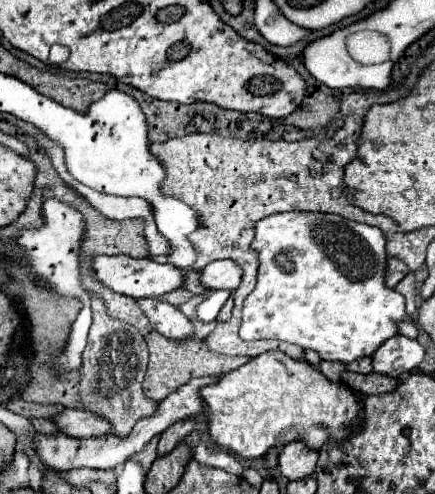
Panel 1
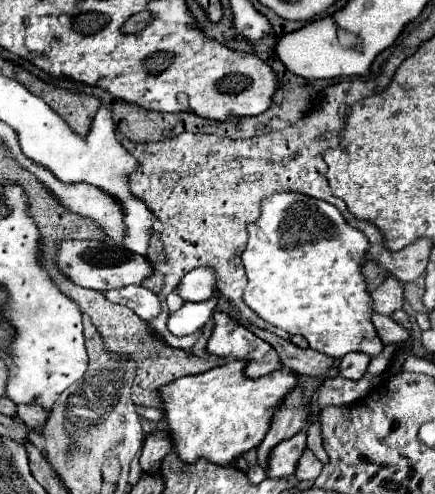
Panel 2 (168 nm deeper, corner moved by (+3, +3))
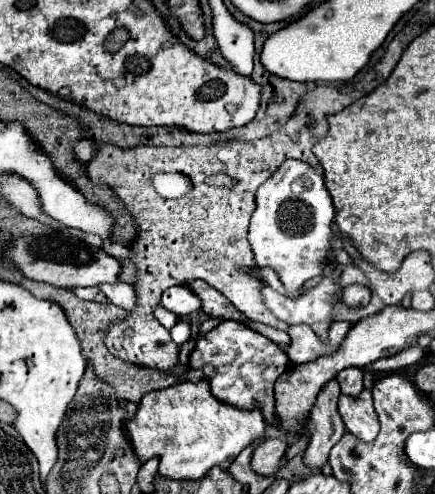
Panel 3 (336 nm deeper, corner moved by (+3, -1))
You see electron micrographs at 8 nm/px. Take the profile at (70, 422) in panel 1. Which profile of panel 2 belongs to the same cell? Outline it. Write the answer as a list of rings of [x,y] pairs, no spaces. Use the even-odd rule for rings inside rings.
[[[30,403],[30,405],[16,405],[16,417],[30,429],[46,423],[48,413],[42,411],[42,407],[36,407],[34,403]]]

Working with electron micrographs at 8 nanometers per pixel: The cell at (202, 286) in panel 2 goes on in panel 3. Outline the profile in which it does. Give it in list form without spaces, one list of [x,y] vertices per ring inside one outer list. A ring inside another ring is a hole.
[[[178,285],[178,287],[170,287],[162,293],[160,305],[178,317],[186,317],[200,309],[200,299],[196,299],[196,295],[192,295],[192,291],[188,291],[188,287]]]

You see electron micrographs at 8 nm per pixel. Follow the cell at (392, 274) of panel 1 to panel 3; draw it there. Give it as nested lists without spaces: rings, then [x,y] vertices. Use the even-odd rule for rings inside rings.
[[[348,285],[342,289],[342,301],[346,305],[366,305],[370,301],[370,289],[364,285]]]

